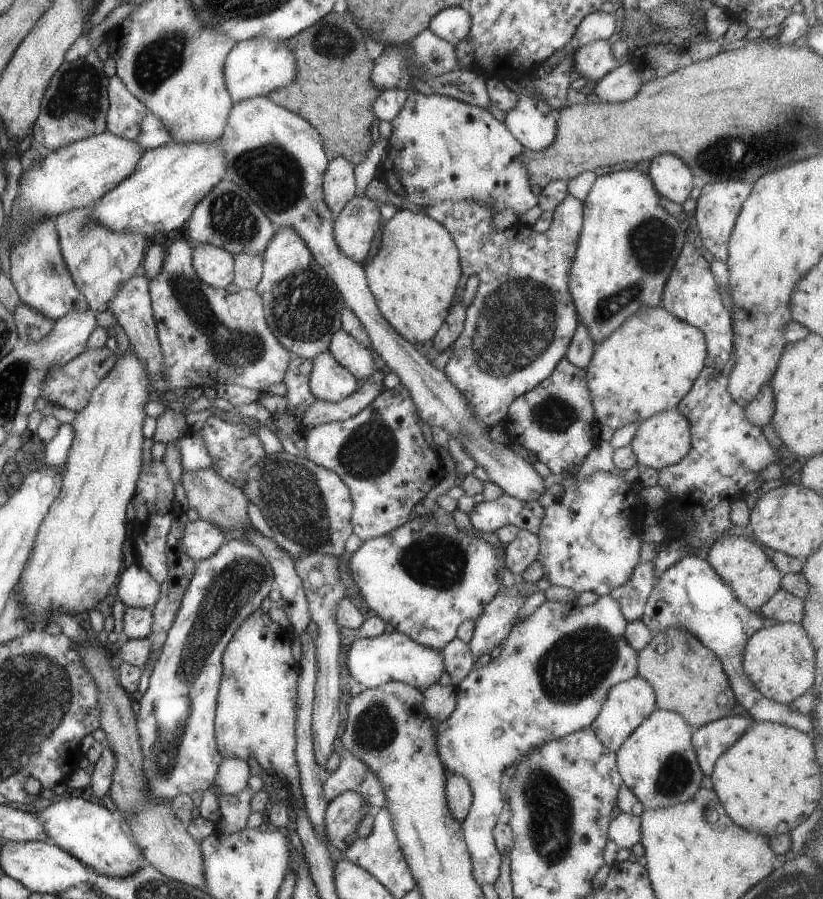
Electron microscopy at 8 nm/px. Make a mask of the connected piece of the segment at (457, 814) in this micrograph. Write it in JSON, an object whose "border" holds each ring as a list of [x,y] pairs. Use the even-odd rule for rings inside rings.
{"border":[[[452,772],[446,778],[445,800],[451,816],[461,824],[467,818],[473,802],[469,783],[462,776]]]}

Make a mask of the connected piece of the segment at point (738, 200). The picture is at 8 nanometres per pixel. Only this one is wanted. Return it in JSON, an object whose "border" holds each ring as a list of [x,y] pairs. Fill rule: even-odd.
{"border":[[[728,180],[705,183],[700,196],[697,198],[696,220],[702,246],[706,248],[716,260],[727,262],[729,255],[729,240],[736,219],[742,210],[742,205],[752,192],[753,184],[746,180]]]}

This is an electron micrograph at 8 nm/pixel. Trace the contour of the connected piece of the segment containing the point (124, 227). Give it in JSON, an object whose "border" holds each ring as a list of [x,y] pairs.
{"border":[[[219,140],[214,143],[169,142],[156,149],[144,151],[132,174],[94,203],[91,208],[91,218],[108,231],[116,233],[127,231],[146,238],[152,238],[156,233],[176,231],[190,219],[198,202],[222,181],[224,176],[225,161]]]}

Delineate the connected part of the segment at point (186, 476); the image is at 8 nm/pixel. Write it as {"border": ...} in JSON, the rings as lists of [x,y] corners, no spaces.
{"border":[[[212,468],[199,469],[196,471],[184,471],[182,474],[182,485],[186,491],[186,498],[190,509],[198,512],[199,519],[211,523],[214,527],[219,527],[233,538],[246,538],[245,531],[254,529],[248,516],[248,504],[250,500],[244,494],[242,488],[233,486],[225,482]]]}

